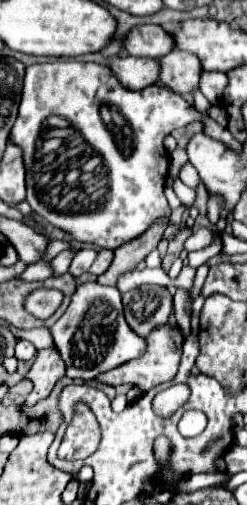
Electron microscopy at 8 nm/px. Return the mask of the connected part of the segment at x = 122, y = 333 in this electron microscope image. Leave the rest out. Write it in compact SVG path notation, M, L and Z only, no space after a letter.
M87 282L77 288L67 312L49 328L49 332L55 340L55 348L65 360L69 378L93 380L97 374L109 372L133 358L143 356L147 350L147 342L125 322L119 290L97 282Z

